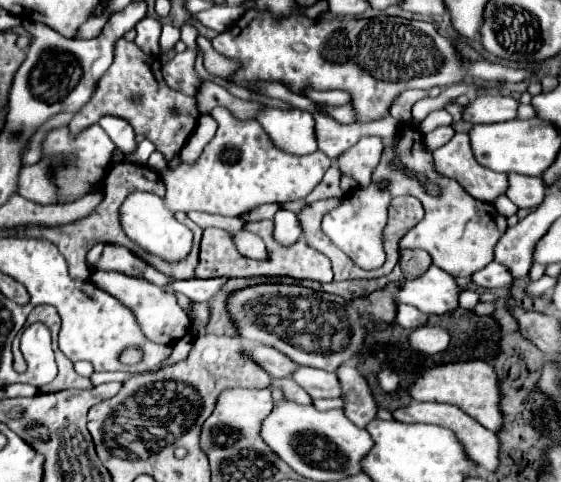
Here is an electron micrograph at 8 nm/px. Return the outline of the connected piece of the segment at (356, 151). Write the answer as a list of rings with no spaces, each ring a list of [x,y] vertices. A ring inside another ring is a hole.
[[[365,136],[351,146],[351,154],[341,154],[337,158],[337,168],[343,176],[355,178],[359,186],[367,186],[371,184],[371,170],[377,166],[381,152],[383,140],[377,136]]]

